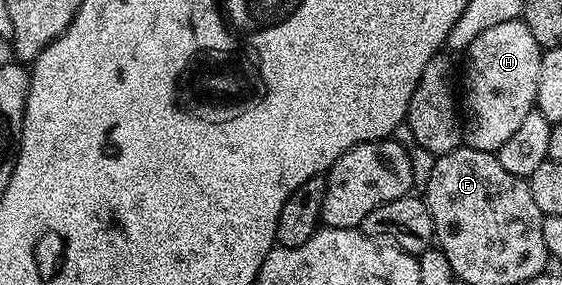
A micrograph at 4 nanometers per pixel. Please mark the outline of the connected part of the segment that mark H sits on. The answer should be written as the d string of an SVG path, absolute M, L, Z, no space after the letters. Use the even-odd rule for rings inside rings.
M519 18L493 24L472 40L465 51L467 75L461 78L461 106L465 111L461 125L466 145L498 152L501 144L525 124L525 116L535 109L543 51L526 22Z

